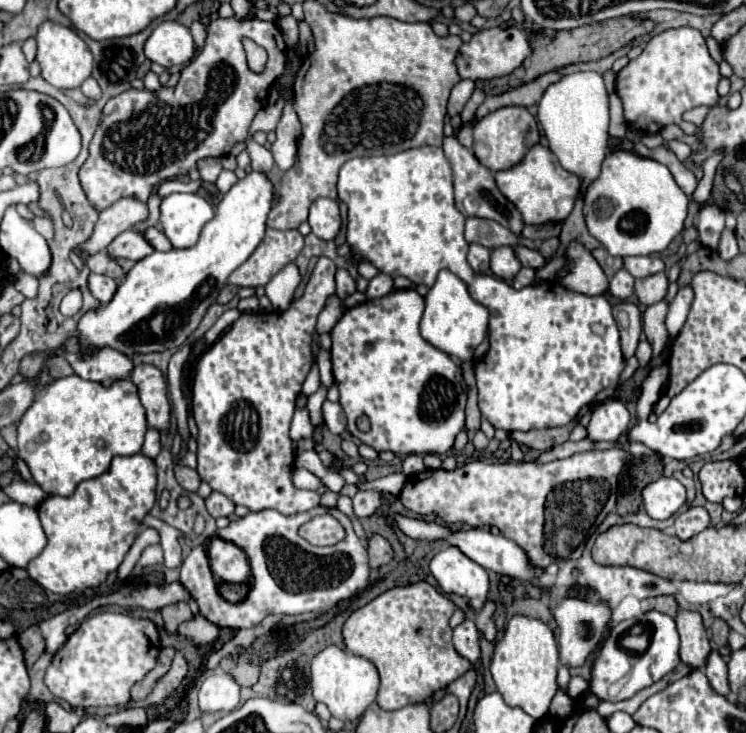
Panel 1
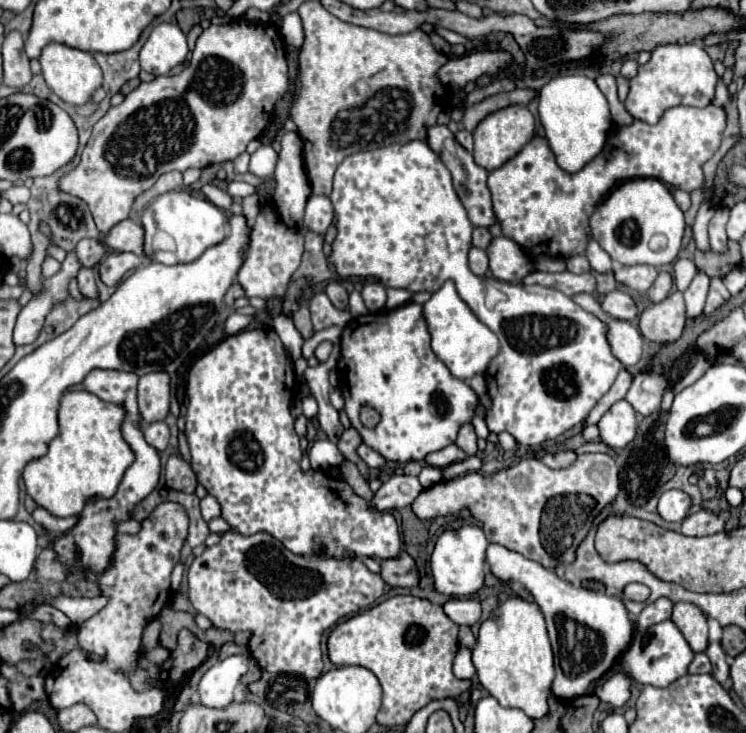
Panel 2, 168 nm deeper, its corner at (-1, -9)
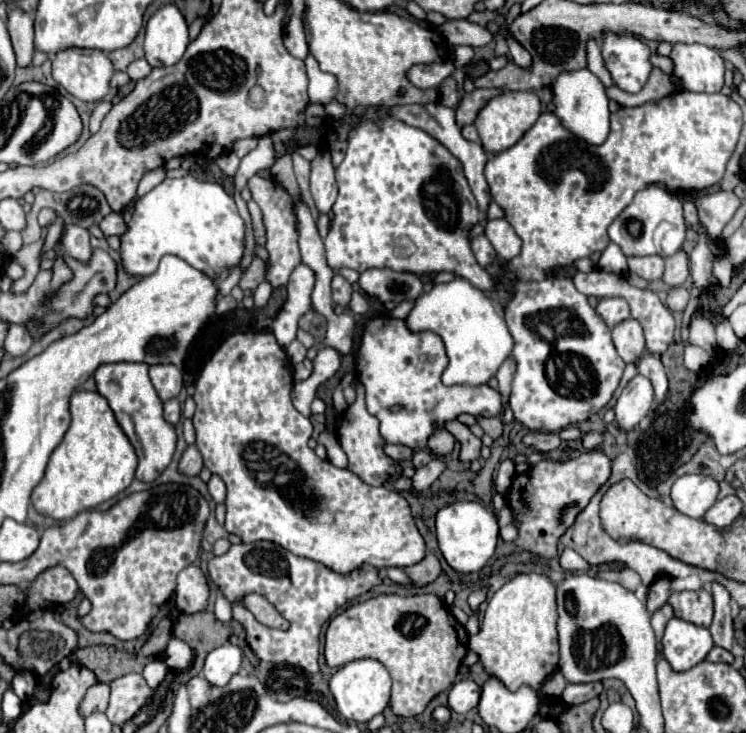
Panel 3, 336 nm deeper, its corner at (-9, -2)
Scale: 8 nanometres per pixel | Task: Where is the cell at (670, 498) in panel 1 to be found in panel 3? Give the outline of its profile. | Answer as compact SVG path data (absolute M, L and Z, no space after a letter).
M683 474L671 488L673 506L691 518L703 518L717 494L719 482L709 474Z

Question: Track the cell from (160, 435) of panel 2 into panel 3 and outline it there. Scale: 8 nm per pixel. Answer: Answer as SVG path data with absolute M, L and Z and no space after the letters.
M177 398L167 400L167 402L165 402L165 418L167 418L171 424L177 424L177 422L179 422L179 416L181 416L179 400L177 400Z

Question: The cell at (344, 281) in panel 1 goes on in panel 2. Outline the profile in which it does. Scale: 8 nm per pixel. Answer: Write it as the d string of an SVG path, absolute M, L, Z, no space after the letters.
M329 283L327 287L325 287L325 293L329 295L329 299L331 299L331 303L337 307L337 309L347 309L349 307L349 295L347 295L347 289L341 285L341 283Z

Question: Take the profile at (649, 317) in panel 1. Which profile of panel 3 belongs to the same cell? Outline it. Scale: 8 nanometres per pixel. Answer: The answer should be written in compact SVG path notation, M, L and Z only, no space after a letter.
M677 286L677 288L671 288L671 290L667 292L665 304L667 304L667 308L673 310L673 312L683 312L685 306L687 306L687 302L689 302L689 290L687 290L687 288Z

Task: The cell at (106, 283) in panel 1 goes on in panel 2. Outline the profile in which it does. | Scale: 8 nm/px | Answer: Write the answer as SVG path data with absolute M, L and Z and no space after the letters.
M81 269L77 275L77 281L79 281L79 291L83 297L99 299L99 289L95 285L95 277L93 277L91 269Z

